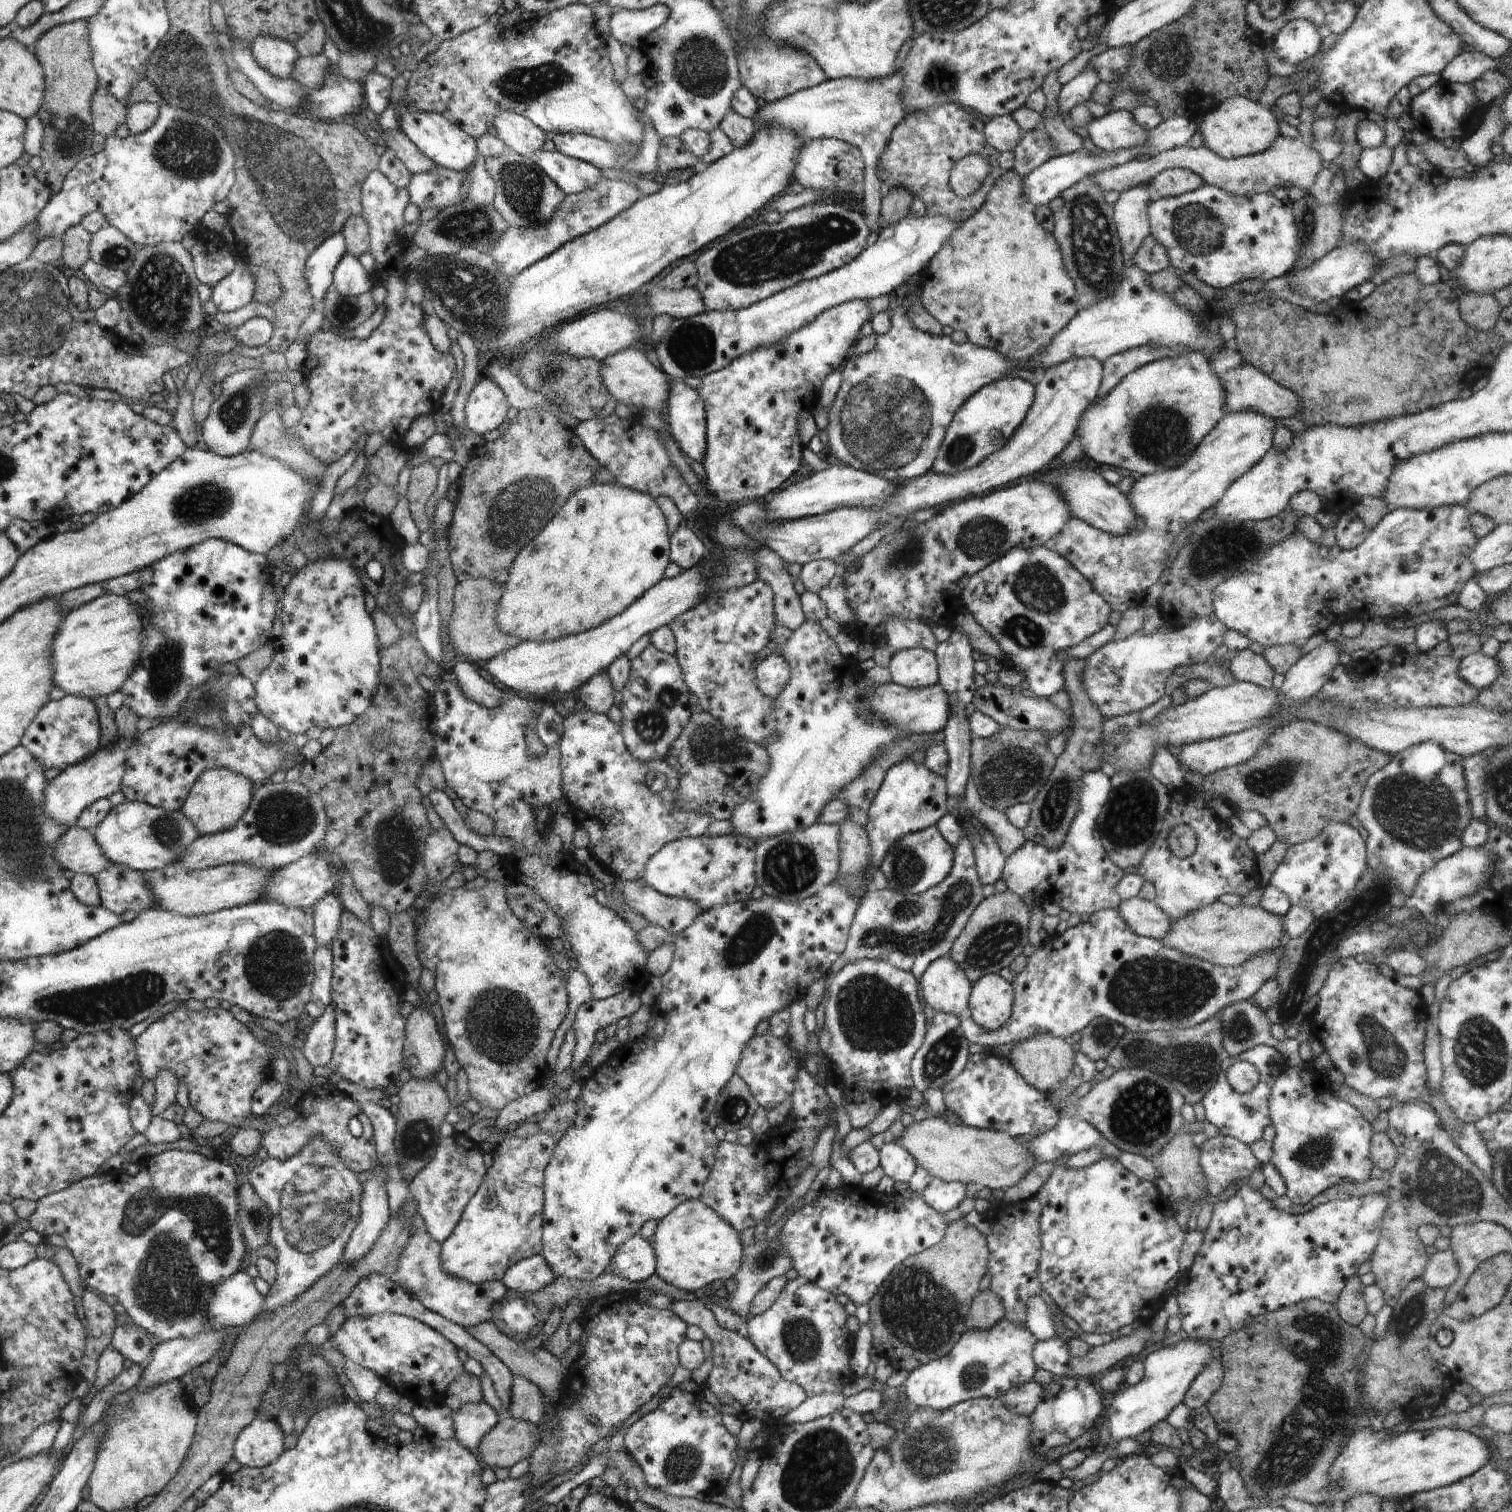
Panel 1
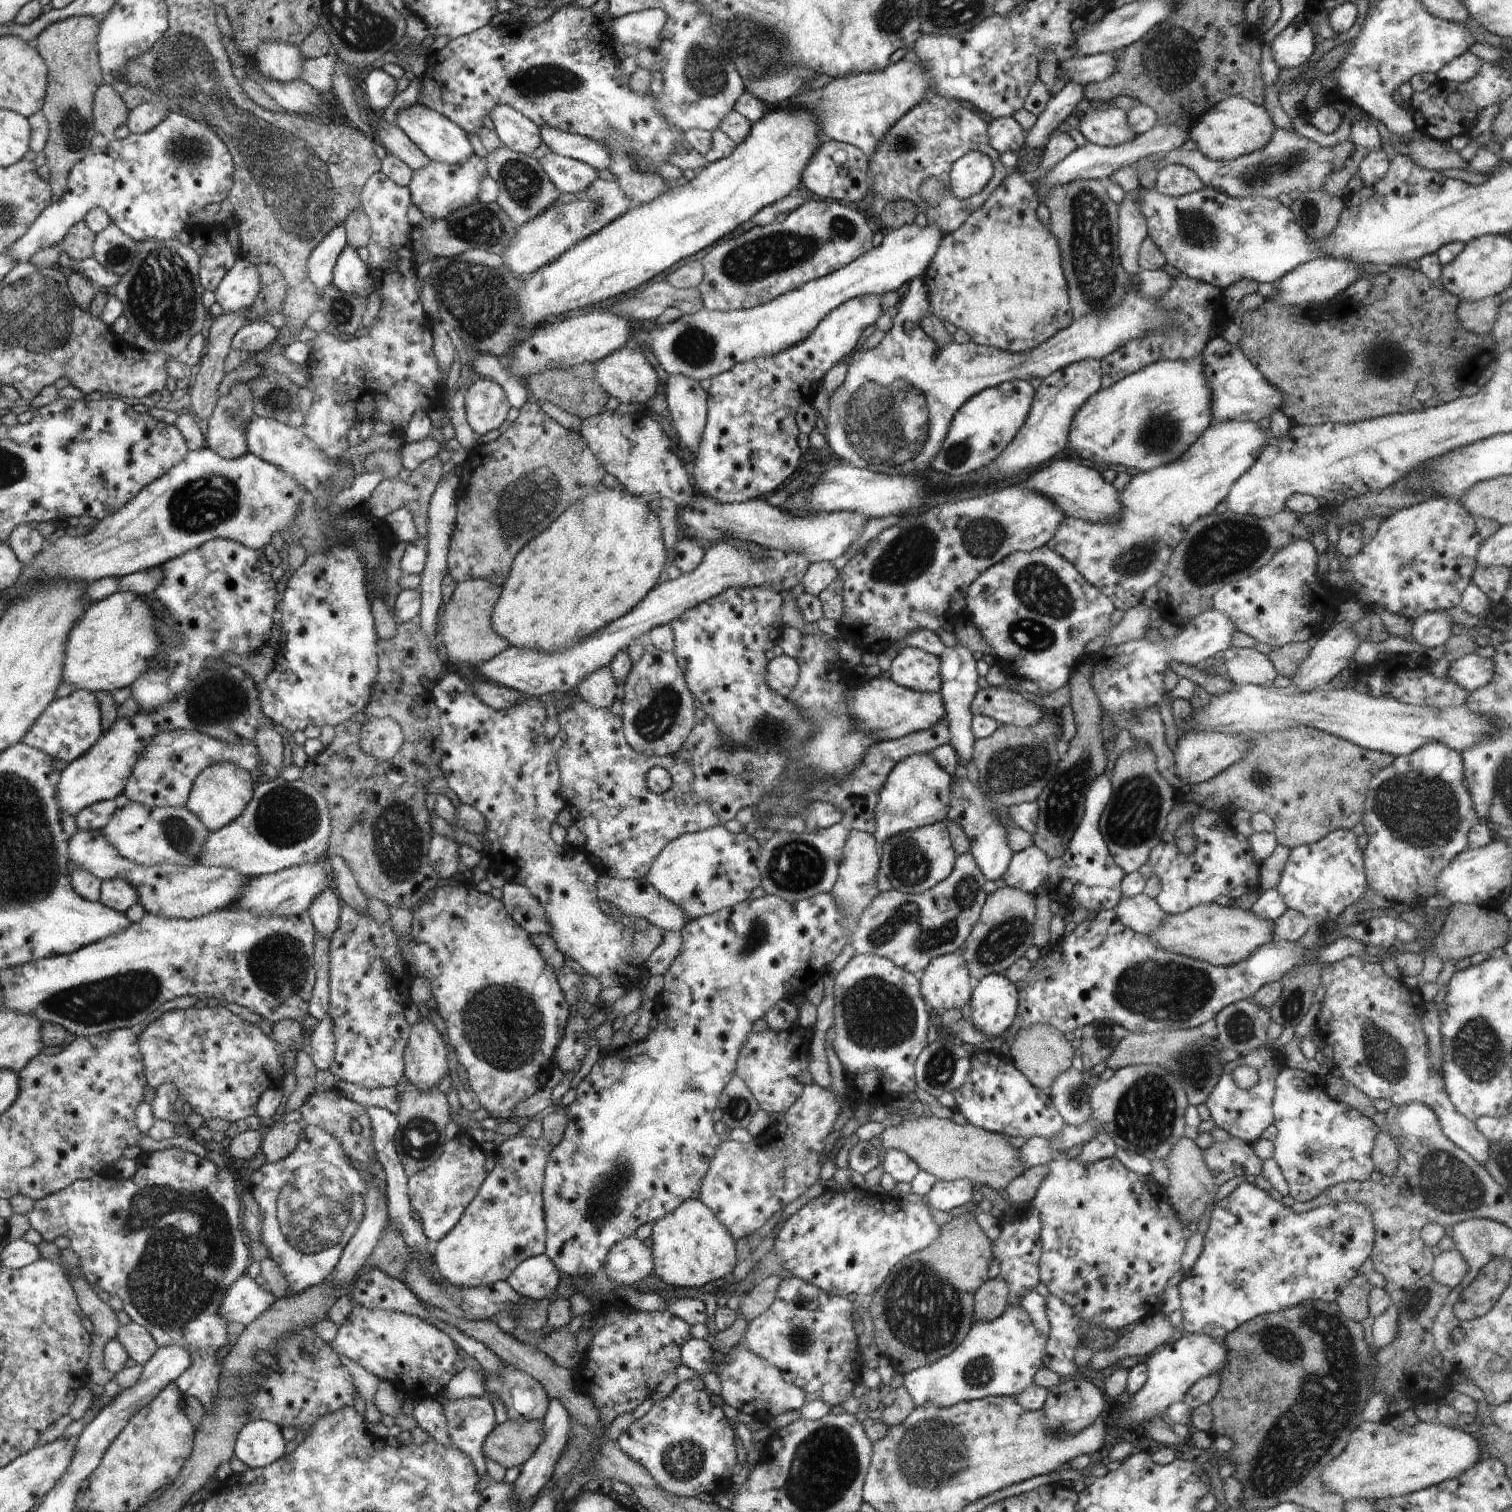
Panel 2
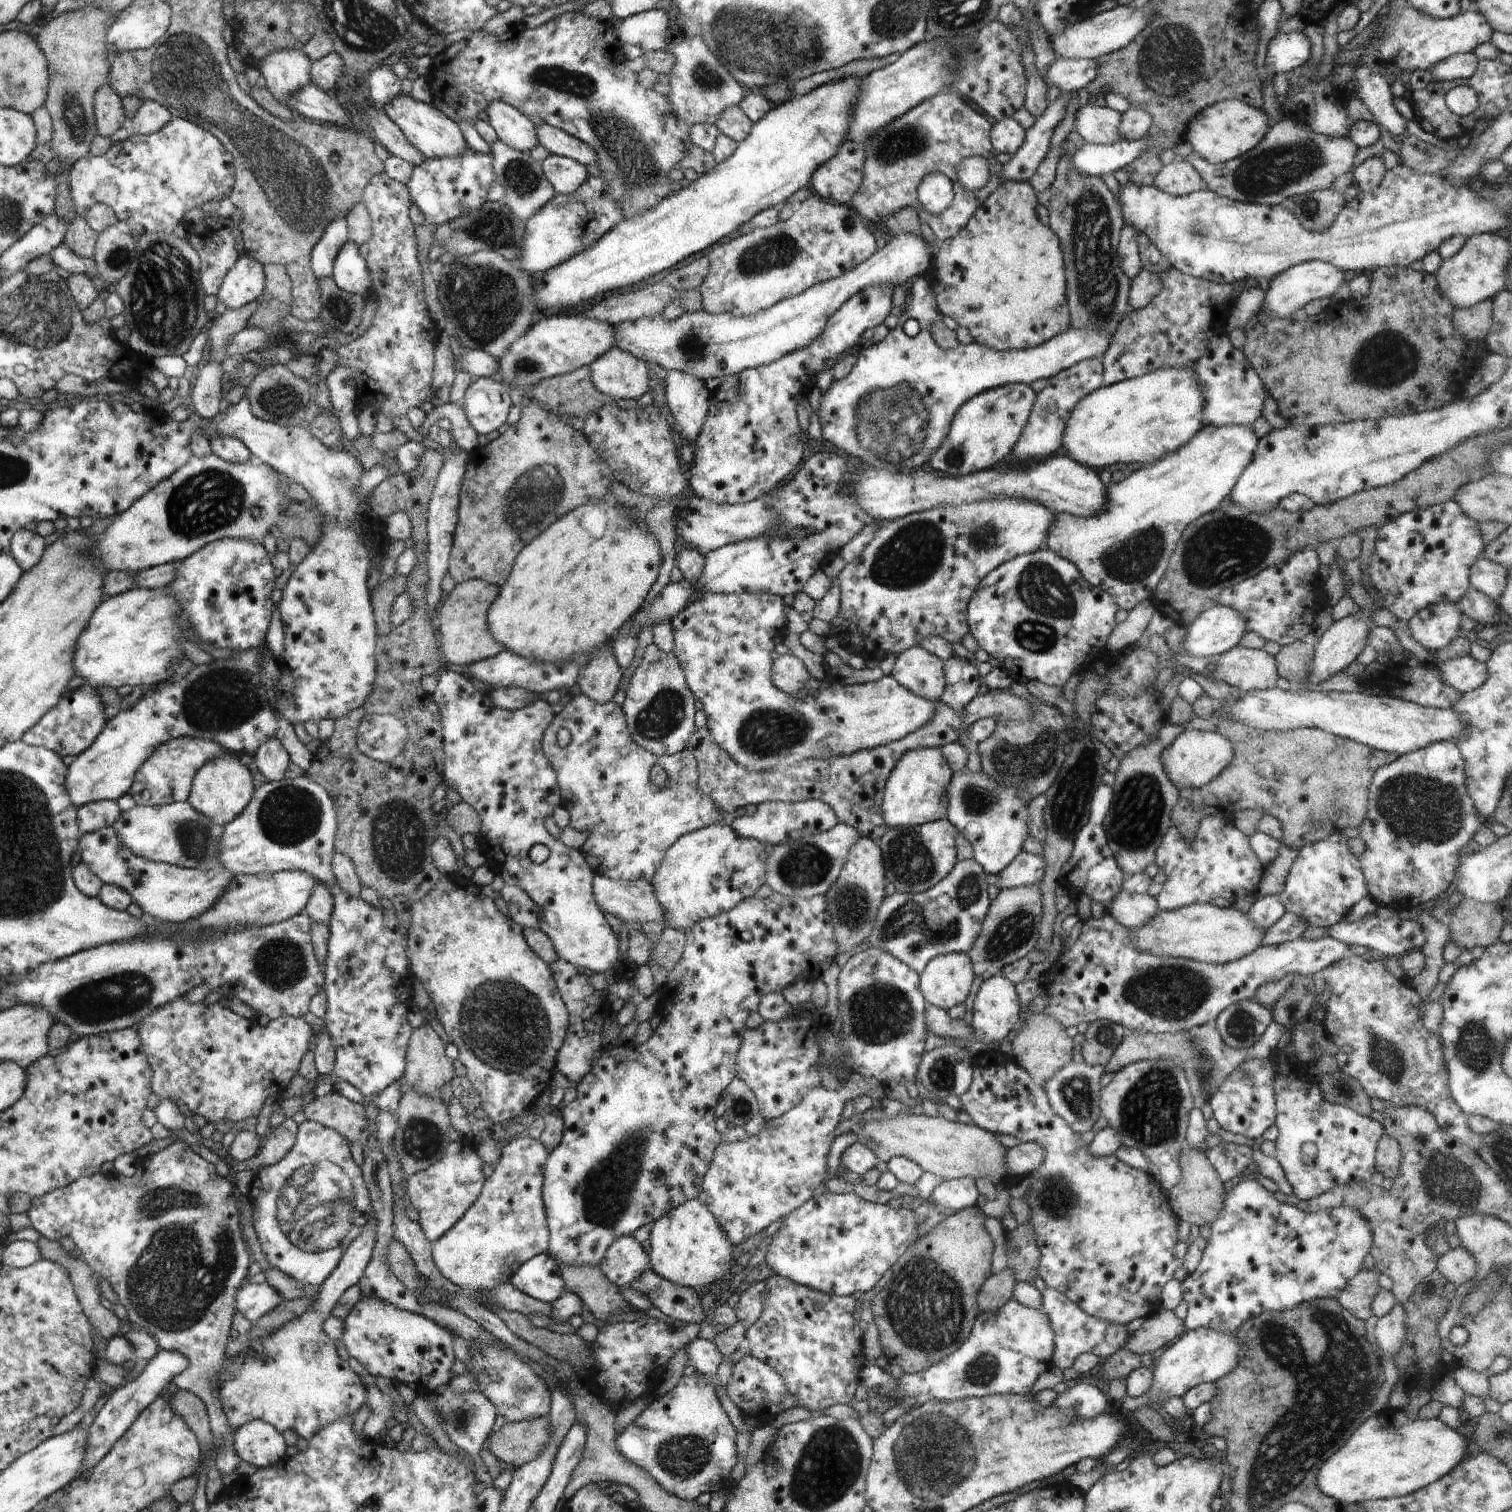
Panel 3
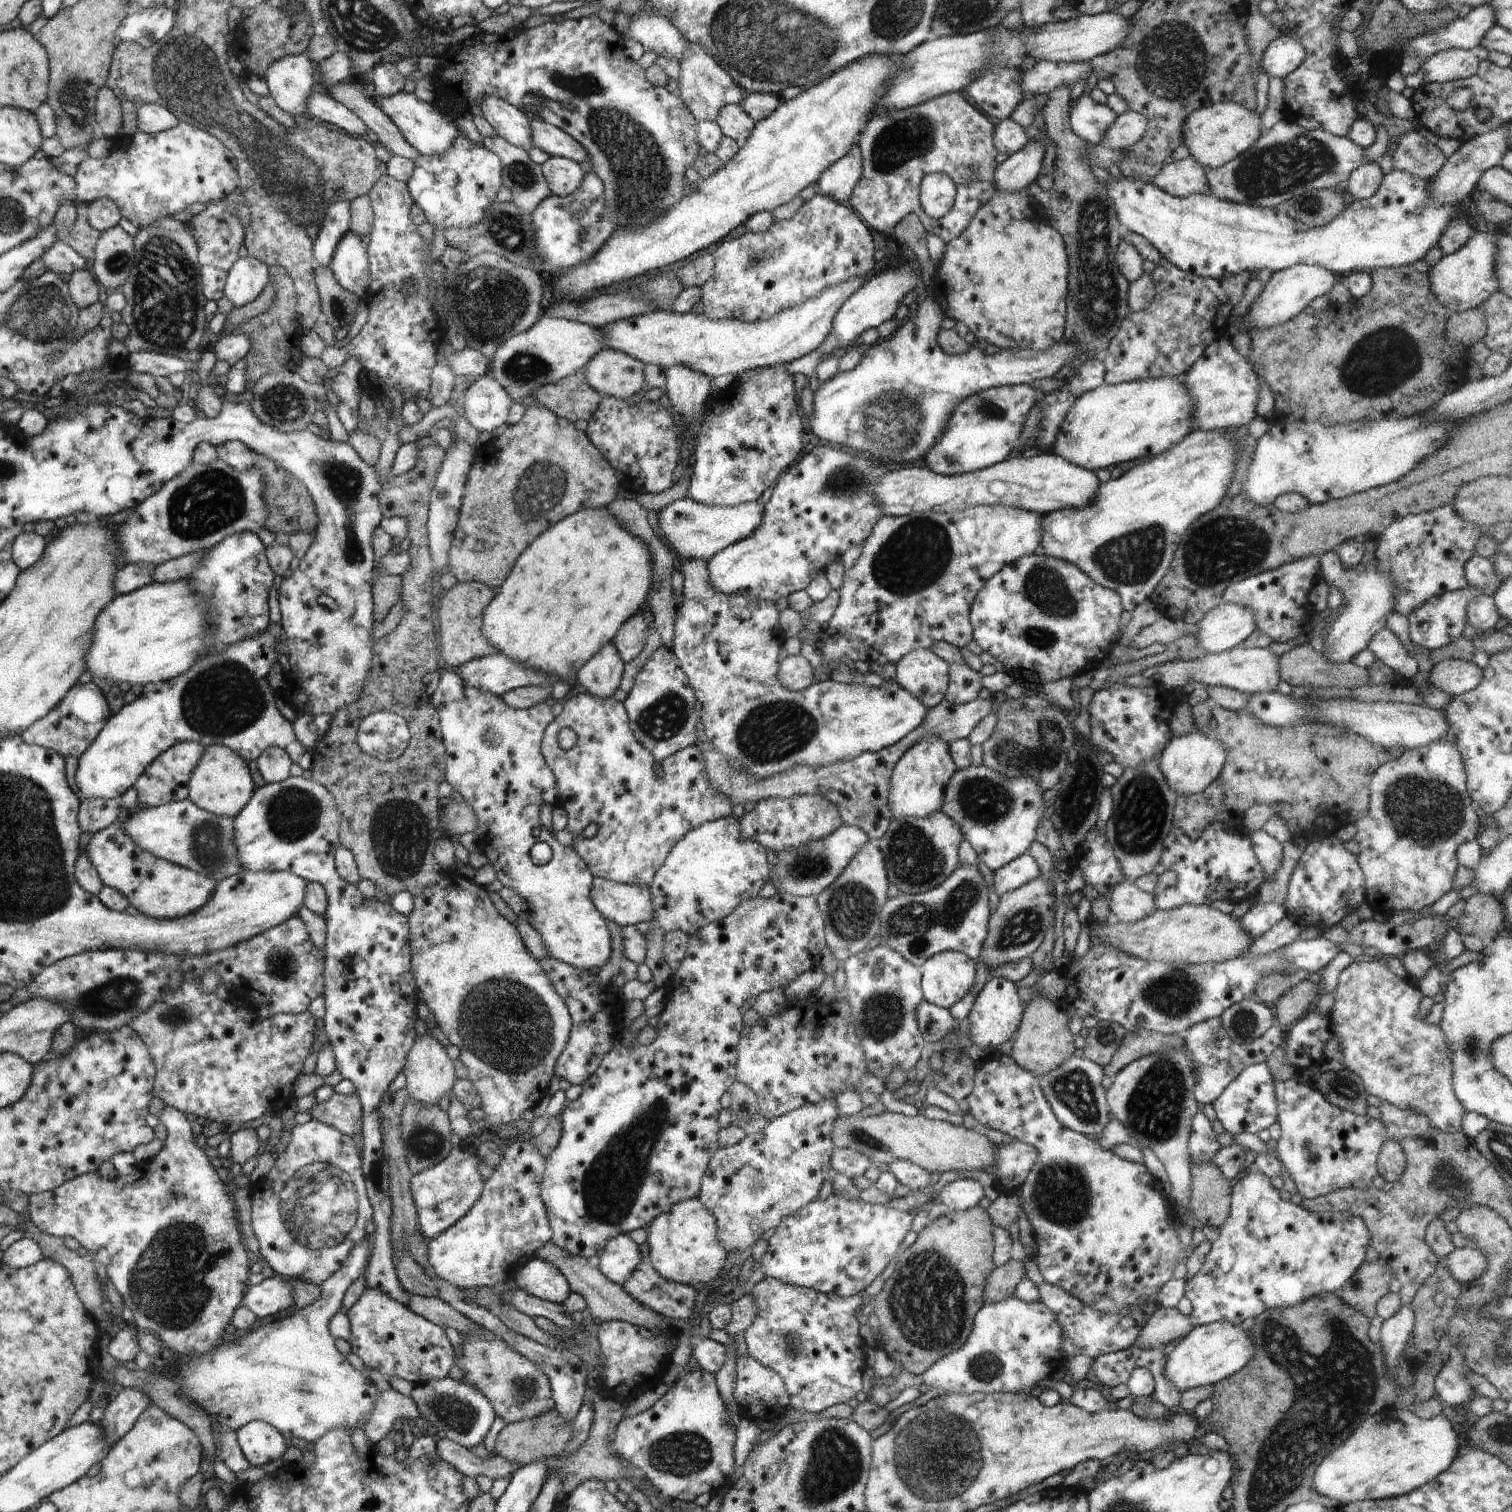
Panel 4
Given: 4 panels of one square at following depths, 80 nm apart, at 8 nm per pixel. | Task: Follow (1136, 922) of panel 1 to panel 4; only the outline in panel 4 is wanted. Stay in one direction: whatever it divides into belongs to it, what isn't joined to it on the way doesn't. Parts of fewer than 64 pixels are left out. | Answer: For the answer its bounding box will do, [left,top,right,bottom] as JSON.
[1108,880,1156,924]

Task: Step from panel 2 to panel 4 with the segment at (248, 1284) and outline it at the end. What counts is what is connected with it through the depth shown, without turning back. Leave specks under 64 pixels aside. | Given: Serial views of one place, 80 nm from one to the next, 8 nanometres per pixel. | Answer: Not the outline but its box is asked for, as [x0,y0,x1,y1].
[244,1275,293,1319]

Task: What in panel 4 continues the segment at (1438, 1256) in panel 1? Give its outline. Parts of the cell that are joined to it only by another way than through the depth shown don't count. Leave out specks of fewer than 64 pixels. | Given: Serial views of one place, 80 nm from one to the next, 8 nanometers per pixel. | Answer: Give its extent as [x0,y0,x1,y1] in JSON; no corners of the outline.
[1441,1244,1488,1287]

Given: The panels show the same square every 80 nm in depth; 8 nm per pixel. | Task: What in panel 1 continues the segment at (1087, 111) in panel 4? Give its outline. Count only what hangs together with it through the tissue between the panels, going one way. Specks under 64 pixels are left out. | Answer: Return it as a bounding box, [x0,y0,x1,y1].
[1084,110,1148,151]

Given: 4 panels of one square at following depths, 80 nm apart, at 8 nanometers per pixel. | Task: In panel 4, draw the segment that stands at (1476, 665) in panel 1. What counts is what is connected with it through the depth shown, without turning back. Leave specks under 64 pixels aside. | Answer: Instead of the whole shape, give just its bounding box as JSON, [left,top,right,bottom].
[1429,659,1483,697]

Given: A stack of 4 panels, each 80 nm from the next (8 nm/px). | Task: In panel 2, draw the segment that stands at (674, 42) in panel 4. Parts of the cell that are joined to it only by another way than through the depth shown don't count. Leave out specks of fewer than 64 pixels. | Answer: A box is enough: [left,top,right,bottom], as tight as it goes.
[611,8,668,51]

